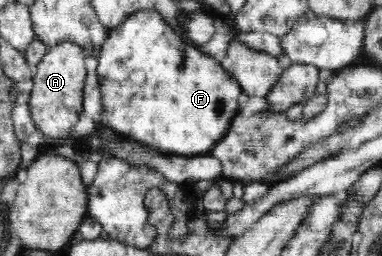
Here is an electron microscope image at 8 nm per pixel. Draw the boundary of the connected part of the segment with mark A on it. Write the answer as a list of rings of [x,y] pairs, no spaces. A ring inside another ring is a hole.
[[[60,41],[46,49],[44,57],[33,71],[33,91],[28,106],[32,120],[49,141],[62,141],[70,137],[71,128],[83,111],[83,87],[86,79],[86,49],[74,41]]]

